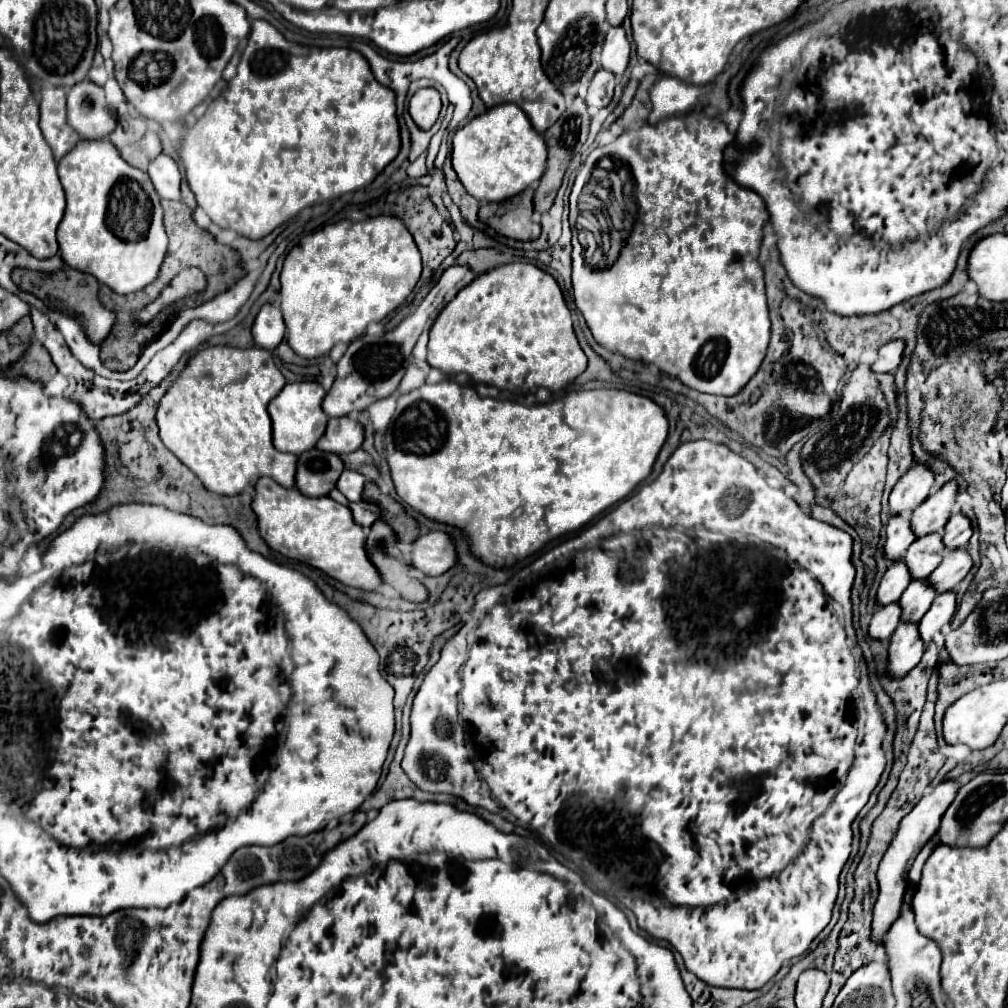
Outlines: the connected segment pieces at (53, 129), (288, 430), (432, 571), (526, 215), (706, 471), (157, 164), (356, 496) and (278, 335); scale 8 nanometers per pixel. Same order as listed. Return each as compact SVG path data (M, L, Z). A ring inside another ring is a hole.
M41 87L41 131L53 149L55 161L79 141L79 135L67 123L63 87Z
M299 381L287 383L283 391L269 403L269 415L273 421L273 445L279 451L301 455L315 447L319 437L323 435L329 417L321 409L321 401L325 397L325 389L317 381Z
M429 531L427 535L421 535L413 543L413 551L411 555L407 555L407 563L409 561L415 569L435 577L435 575L443 575L455 565L457 553L447 533Z
M525 189L523 193L499 201L499 203L483 203L479 209L479 219L487 223L497 233L521 239L521 241L533 241L541 233L541 225L533 221L533 189Z
M705 439L679 445L655 481L642 486L633 497L619 503L613 511L606 513L577 537L553 547L531 565L523 567L511 581L485 587L476 595L471 618L449 641L449 655L447 645L443 645L439 661L427 671L413 699L411 737L401 763L403 771L423 791L457 795L469 805L481 805L491 811L507 807L517 819L529 823L543 839L547 839L553 851L565 855L569 861L581 867L581 871L593 885L597 885L599 891L617 897L627 909L631 909L639 927L643 927L655 939L669 941L681 953L685 967L705 983L715 987L761 989L789 959L803 955L811 941L829 923L831 909L837 899L839 873L851 853L853 833L849 823L853 823L857 813L863 809L885 769L885 753L881 747L885 723L875 703L875 695L869 689L867 665L851 625L851 585L855 579L855 567L849 557L849 551L853 553L849 543L853 543L853 539L849 539L845 531L801 513L797 503L781 489L763 483L763 477L757 473L755 465L729 447ZM753 539L781 547L783 553L787 553L796 564L787 563L781 567L751 563L751 551L741 553L735 549L713 549L719 543L747 543ZM711 565L731 569L731 573L713 573ZM777 570L790 570L782 576L783 595L779 585L769 591L747 589L749 579L767 579L767 583L775 583ZM455 731L465 731L459 735L459 739L465 739L467 745L463 741L451 741L455 747L445 745L445 739L457 735ZM595 867L603 881L609 883L595 883Z
M159 155L149 165L147 173L161 199L181 199L181 171L171 157Z
M343 471L343 475L337 481L337 489L349 499L349 501L361 501L365 477L357 471Z
M265 303L253 323L255 345L273 351L283 341L283 335L285 335L285 323L281 317L281 309L273 303Z

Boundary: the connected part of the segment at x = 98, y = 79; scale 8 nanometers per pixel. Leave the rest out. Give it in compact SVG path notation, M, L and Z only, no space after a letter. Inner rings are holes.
M95 57L93 67L91 67L91 71L89 71L89 79L91 79L93 83L105 85L105 81L107 81L107 71L105 71L105 65L103 65L103 57Z

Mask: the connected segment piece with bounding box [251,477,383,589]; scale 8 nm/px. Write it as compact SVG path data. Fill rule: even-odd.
M259 479L259 483L255 485L255 497L251 503L255 515L257 515L257 523L259 523L259 533L263 537L263 541L277 553L307 563L315 569L321 569L323 573L327 573L331 579L337 579L343 585L349 587L357 587L357 589L375 589L379 587L383 581L379 579L377 569L373 567L373 563L367 559L365 553L365 533L363 529L353 521L349 507L339 505L337 501L333 501L331 497L303 497L299 493L299 489L285 489L279 483L275 483L273 479Z

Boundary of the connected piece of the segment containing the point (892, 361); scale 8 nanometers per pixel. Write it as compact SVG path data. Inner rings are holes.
M891 341L887 345L883 345L879 349L879 357L877 361L871 365L873 373L891 373L897 369L897 365L901 363L901 355L903 355L903 341Z

